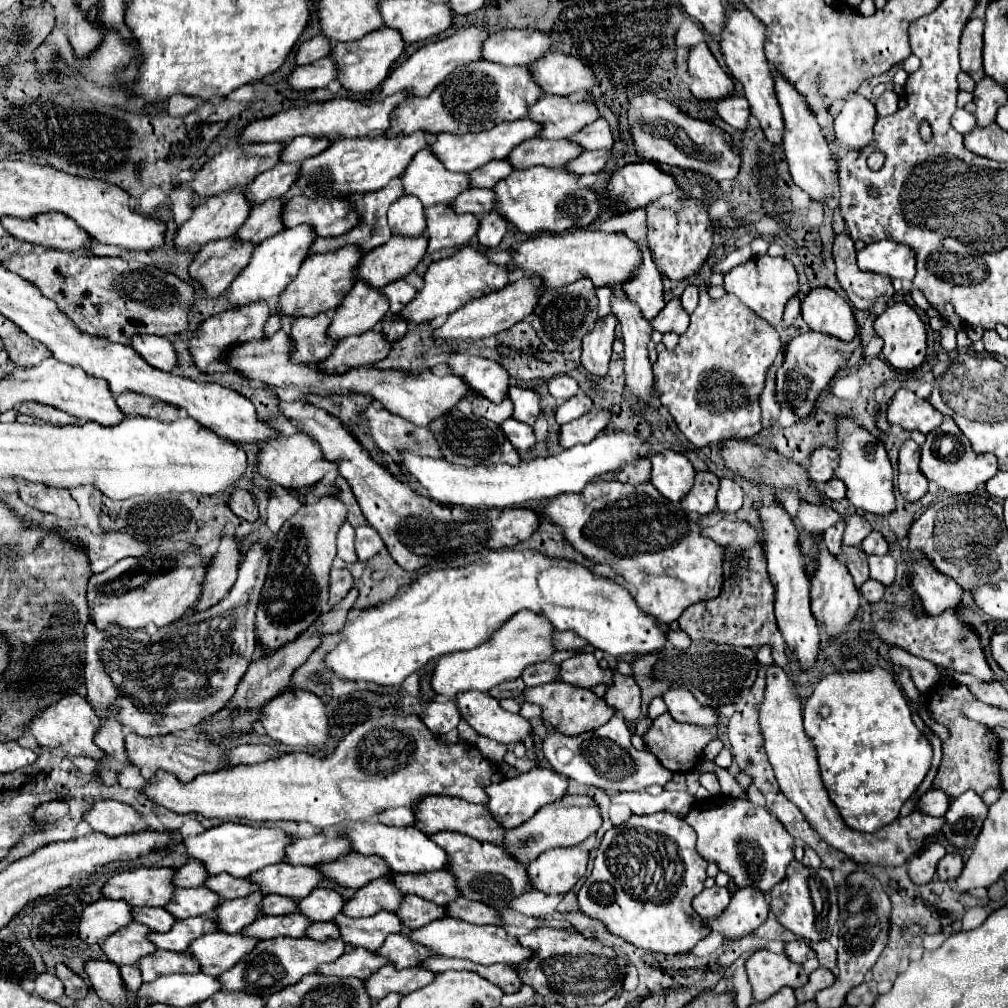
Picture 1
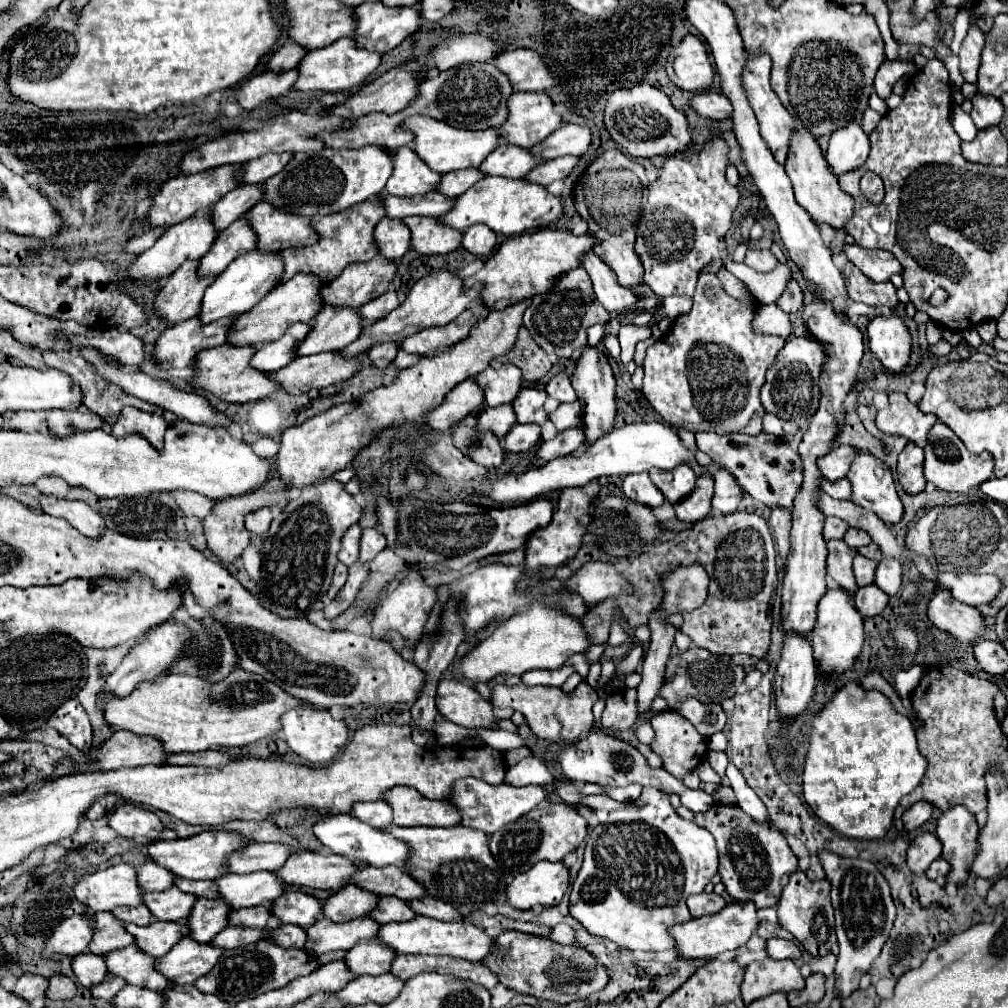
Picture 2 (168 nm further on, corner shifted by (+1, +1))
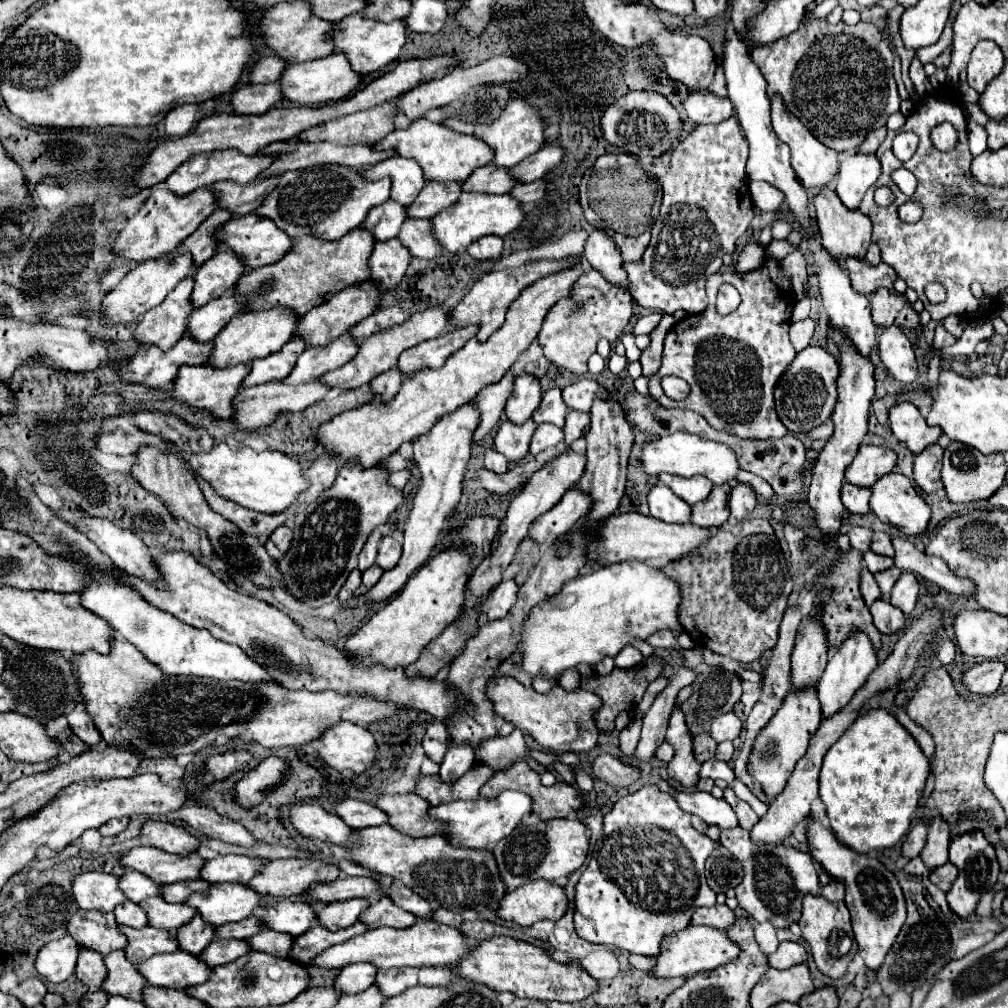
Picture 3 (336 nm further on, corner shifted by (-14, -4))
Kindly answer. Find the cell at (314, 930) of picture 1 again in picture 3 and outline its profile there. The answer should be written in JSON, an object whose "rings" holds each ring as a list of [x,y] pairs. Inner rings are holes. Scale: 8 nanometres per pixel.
{"rings":[[[264,928],[264,932],[258,932],[256,936],[252,936],[252,940],[248,940],[248,944],[252,944],[252,950],[270,952],[282,958],[290,956],[294,942],[296,942],[294,936],[288,936],[286,932],[274,932],[272,928]]]}

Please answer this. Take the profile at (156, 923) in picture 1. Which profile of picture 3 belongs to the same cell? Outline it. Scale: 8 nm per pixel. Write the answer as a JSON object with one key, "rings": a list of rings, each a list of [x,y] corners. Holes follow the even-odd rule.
{"rings":[[[136,902],[120,904],[120,908],[116,908],[114,914],[116,914],[116,922],[120,922],[124,926],[132,926],[132,928],[148,926],[148,916],[142,910],[142,906],[138,906]]]}

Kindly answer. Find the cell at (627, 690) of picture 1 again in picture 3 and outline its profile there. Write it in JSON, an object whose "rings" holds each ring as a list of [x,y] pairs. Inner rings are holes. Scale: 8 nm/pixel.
{"rings":[[[634,718],[620,732],[620,748],[622,748],[624,756],[632,756],[634,754],[634,750],[638,746],[638,740],[640,740],[640,726],[642,726],[642,720],[640,718]]]}

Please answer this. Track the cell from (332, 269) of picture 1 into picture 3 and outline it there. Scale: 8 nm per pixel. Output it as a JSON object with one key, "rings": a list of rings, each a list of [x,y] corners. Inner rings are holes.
{"rings":[[[270,308],[270,310],[260,310],[260,312],[242,312],[240,316],[232,318],[222,332],[214,340],[214,352],[208,360],[210,366],[214,368],[226,368],[226,366],[236,366],[242,362],[252,362],[256,358],[266,358],[280,350],[296,332],[300,324],[300,316],[292,308]]]}

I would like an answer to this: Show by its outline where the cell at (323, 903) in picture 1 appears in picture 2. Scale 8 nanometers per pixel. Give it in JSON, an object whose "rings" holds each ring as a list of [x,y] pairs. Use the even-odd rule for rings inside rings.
{"rings":[[[285,891],[273,901],[271,911],[281,923],[291,923],[305,929],[321,917],[321,903],[303,891]]]}

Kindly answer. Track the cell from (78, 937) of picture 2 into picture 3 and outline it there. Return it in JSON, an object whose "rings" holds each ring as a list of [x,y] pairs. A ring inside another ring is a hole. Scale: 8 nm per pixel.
{"rings":[[[66,934],[60,940],[48,942],[38,952],[36,970],[48,982],[64,982],[74,974],[80,950],[82,944],[78,944],[70,934]]]}

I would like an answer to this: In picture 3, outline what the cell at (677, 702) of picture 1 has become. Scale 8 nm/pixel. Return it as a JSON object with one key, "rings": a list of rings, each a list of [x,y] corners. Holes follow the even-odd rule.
{"rings":[[[726,712],[726,714],[720,714],[718,718],[712,720],[710,736],[712,736],[716,742],[724,742],[724,740],[734,740],[734,738],[738,738],[740,730],[742,730],[740,718],[738,718],[734,712]]]}

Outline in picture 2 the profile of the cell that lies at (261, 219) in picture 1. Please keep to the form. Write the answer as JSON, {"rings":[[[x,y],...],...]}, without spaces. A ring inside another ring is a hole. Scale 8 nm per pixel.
{"rings":[[[237,219],[217,235],[213,247],[199,261],[199,269],[197,269],[199,277],[219,275],[233,259],[237,259],[237,255],[251,251],[255,245],[257,245],[257,237],[253,235],[253,229],[245,223],[245,219]]]}

